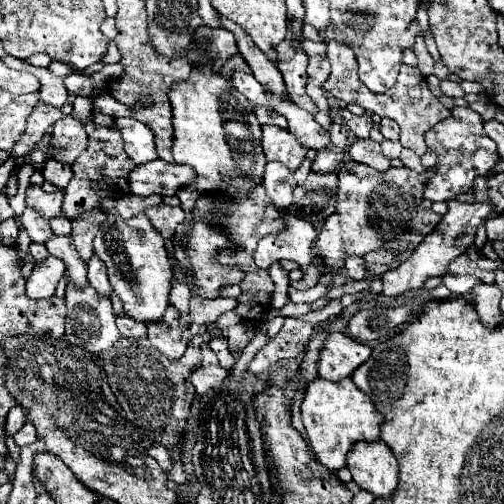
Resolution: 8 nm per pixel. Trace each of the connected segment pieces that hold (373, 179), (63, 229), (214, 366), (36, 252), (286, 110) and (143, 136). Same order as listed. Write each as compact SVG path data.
M347 159L339 171L337 209L327 217L317 237L317 255L335 271L343 267L347 255L363 257L377 247L413 251L423 237L435 229L435 223L441 221L441 215L421 207L423 187L431 175L433 169L417 173L407 167L391 167L385 173L377 173L365 163Z
M55 217L53 223L49 223L53 233L59 237L69 237L69 221L65 217Z
M205 341L203 343L203 367L197 369L197 373L193 373L193 377L191 377L197 393L205 395L209 389L219 387L227 375L229 373L219 365L215 353L207 347L207 341Z
M31 243L29 252L34 259L34 266L39 265L44 259L49 256L49 253L43 244Z
M269 93L271 101L273 101L273 111L281 113L287 121L289 121L289 133L293 137L297 137L297 141L305 147L305 149L313 149L313 151L321 151L325 147L329 147L329 133L313 119L313 115L301 107L297 107L295 103L289 101L281 101L281 97L273 97Z
M115 117L115 121L117 121L117 125L121 125L125 151L135 161L135 165L157 159L155 137L153 137L151 129L147 129L141 121L131 119L131 117Z

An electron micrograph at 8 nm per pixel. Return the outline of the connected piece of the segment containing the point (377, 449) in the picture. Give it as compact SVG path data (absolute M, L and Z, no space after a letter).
M357 441L347 453L347 467L353 481L375 497L389 497L397 487L397 461L389 445L377 441Z

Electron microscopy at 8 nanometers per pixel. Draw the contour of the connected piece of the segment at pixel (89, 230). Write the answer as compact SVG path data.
M93 207L81 219L73 221L71 237L73 237L73 243L75 243L81 259L89 261L93 257L93 239L97 235L101 223L105 221L105 217L107 217L105 211L101 211L99 207Z

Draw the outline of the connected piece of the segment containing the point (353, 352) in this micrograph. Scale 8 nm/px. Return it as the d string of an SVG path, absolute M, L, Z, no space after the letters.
M329 333L319 353L317 373L323 379L339 381L349 377L371 355L369 345L363 345L343 333Z

